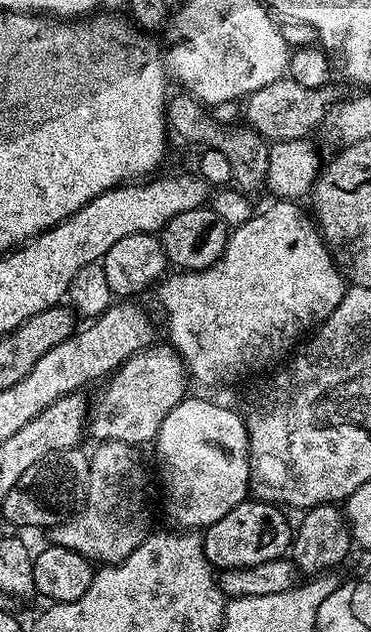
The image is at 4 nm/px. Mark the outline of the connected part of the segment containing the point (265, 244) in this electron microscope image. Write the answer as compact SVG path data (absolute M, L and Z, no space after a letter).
M286 198L276 199L271 203L275 204L269 205L264 212L256 211L249 222L245 222L240 228L234 229L228 235L224 252L221 254L219 260L210 268L206 268L203 271L183 270L175 274L179 276L168 275L166 278L160 280L158 284L154 285L153 293L155 292L155 300L163 307L163 316L167 319L168 337L166 336L166 339L169 341L171 347L178 352L179 358L183 362L183 367L187 369L188 373L194 379L196 376L203 384L231 384L234 380L239 380L242 376L249 375L250 372L261 371L266 364L273 363L278 356L284 355L283 357L286 357L300 343L299 335L303 331L306 333L308 329L318 325L325 318L329 318L329 314L333 314L333 310L337 310L337 306L343 297L345 291L344 273L339 271L335 260L331 257L330 250L323 243L323 237L319 235L319 229L314 219L306 211L303 213L298 208L300 206L298 203Z

